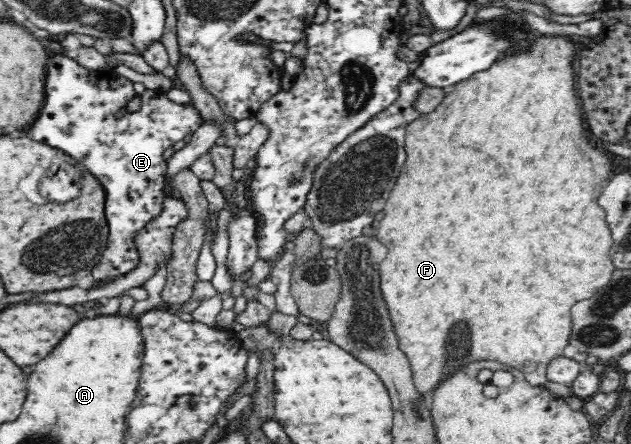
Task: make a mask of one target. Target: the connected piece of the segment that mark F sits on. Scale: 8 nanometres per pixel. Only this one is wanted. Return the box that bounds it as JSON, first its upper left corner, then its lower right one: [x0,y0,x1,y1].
[373,35,615,396]

